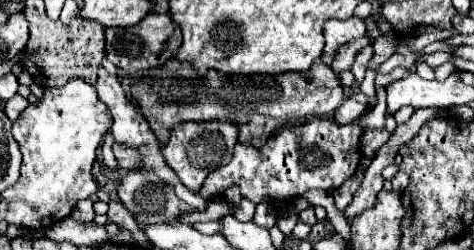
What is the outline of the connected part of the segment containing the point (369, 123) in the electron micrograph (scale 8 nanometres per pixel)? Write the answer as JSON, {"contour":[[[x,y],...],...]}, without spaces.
{"contour":[[[379,95],[379,103],[361,119],[363,121],[363,129],[383,129],[385,125],[385,109],[387,107],[387,97]]]}

